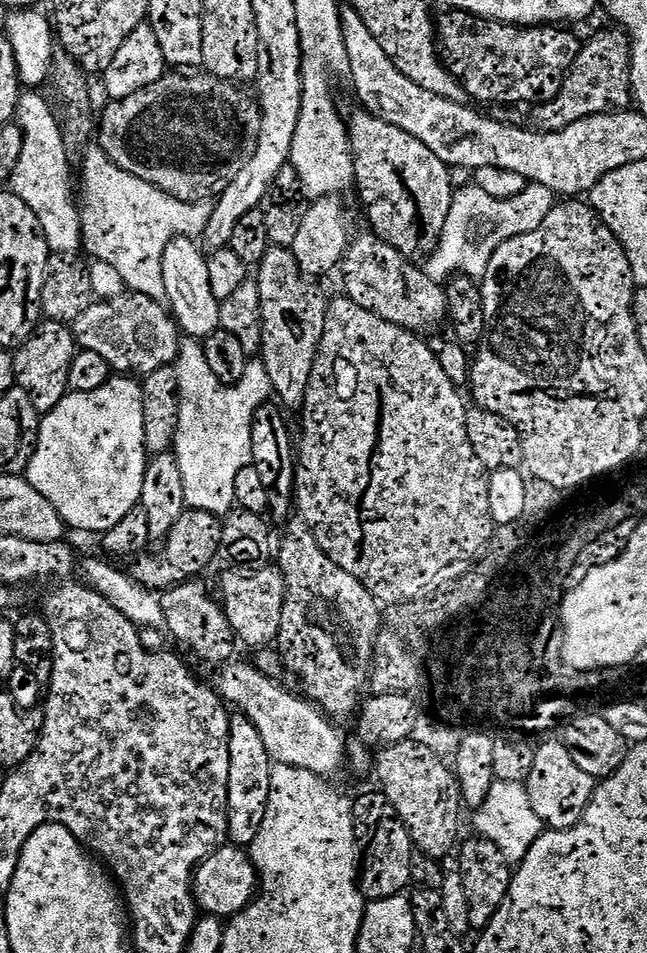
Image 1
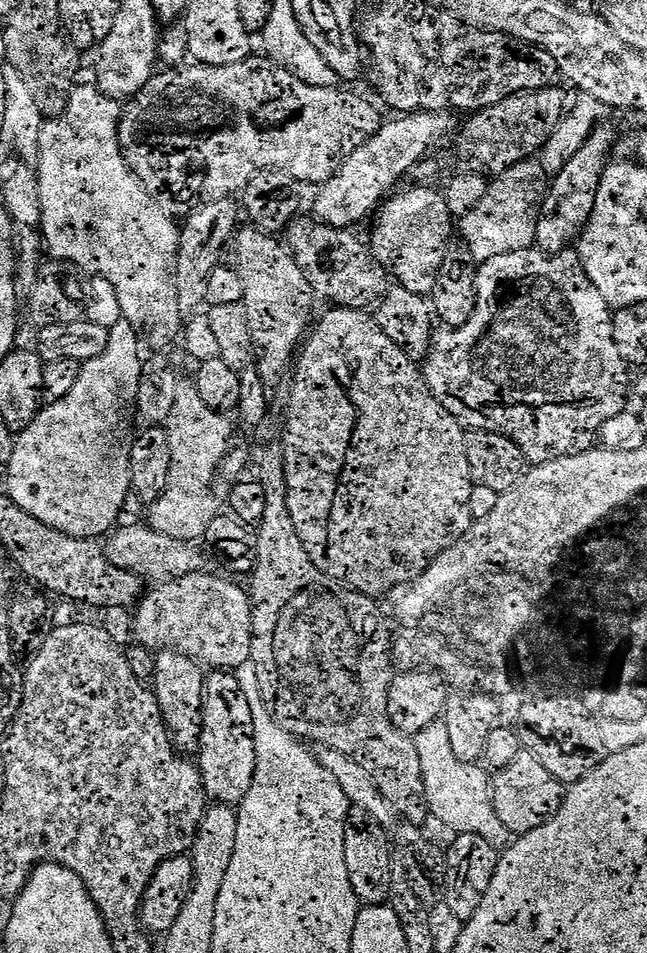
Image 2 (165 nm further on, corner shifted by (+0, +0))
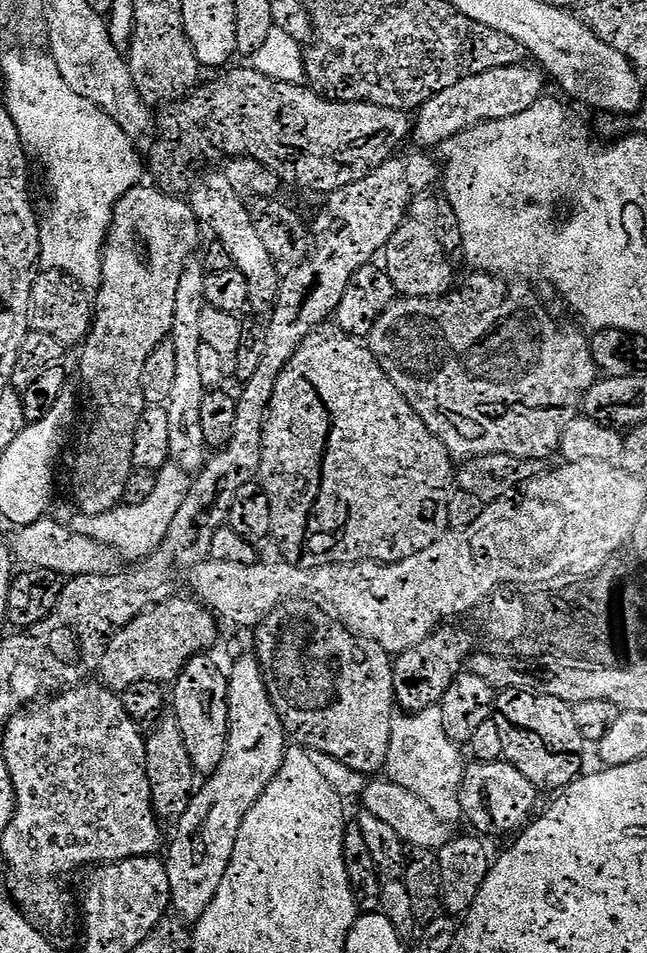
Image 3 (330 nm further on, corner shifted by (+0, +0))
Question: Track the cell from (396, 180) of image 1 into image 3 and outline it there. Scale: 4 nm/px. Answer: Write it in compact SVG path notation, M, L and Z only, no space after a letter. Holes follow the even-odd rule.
M409 218L397 228L394 238L384 247L382 253L386 271L397 293L405 296L446 296L453 291L452 264L449 253L438 242L431 223Z

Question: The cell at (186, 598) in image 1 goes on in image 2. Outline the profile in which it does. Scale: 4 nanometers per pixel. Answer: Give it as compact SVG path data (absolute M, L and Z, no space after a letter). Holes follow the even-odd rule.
M166 647L157 651L155 655L156 669L150 687L156 694L164 724L172 735L173 744L181 753L196 754L200 751L200 735L203 728L205 669L199 661L173 648Z

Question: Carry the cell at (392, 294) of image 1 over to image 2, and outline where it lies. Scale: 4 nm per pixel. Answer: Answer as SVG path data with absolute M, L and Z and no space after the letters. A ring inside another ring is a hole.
M299 216L288 224L286 229L287 247L290 249L292 256L298 262L306 280L310 282L313 293L330 301L330 304L344 308L367 309L368 304L373 305L380 282L386 278L386 273L381 265L373 256L371 249L354 234L351 229L334 228L315 217Z

